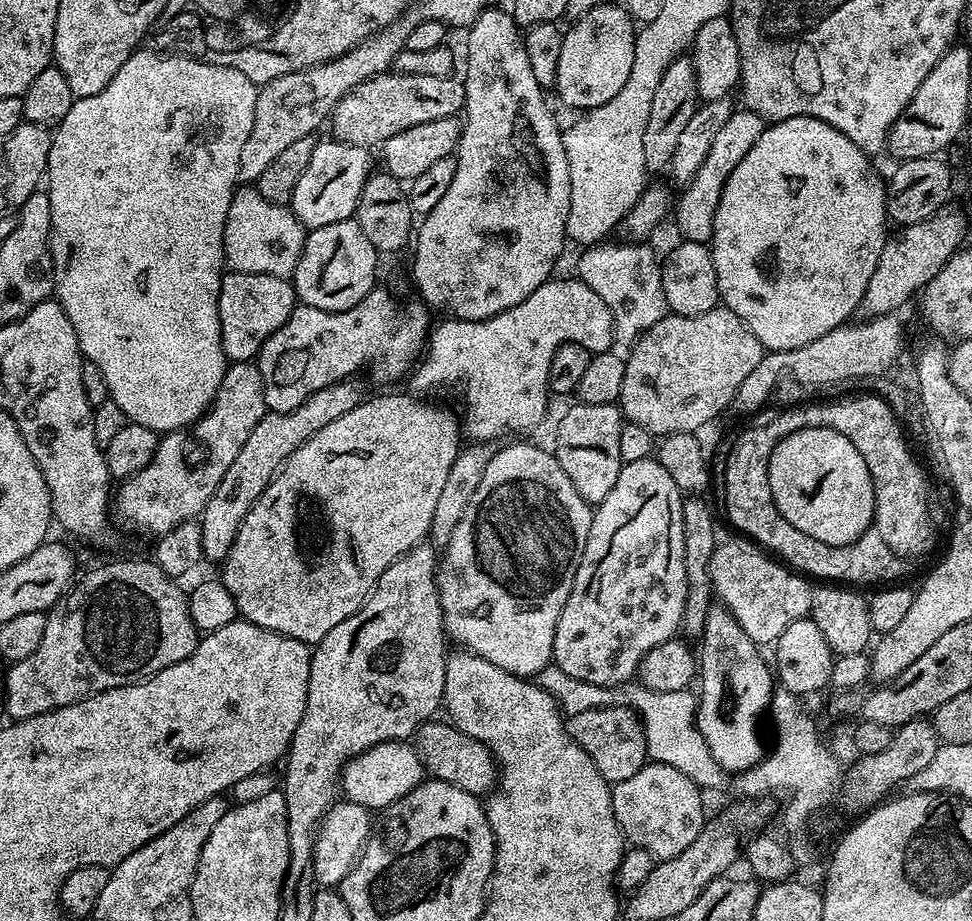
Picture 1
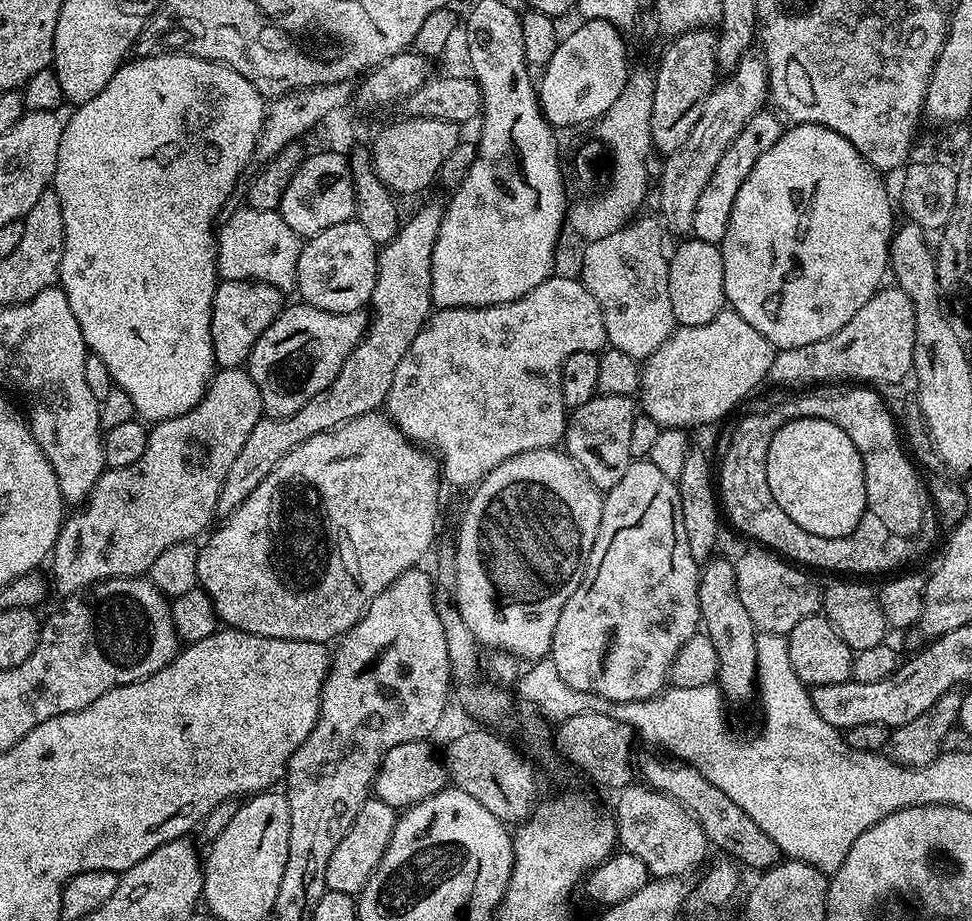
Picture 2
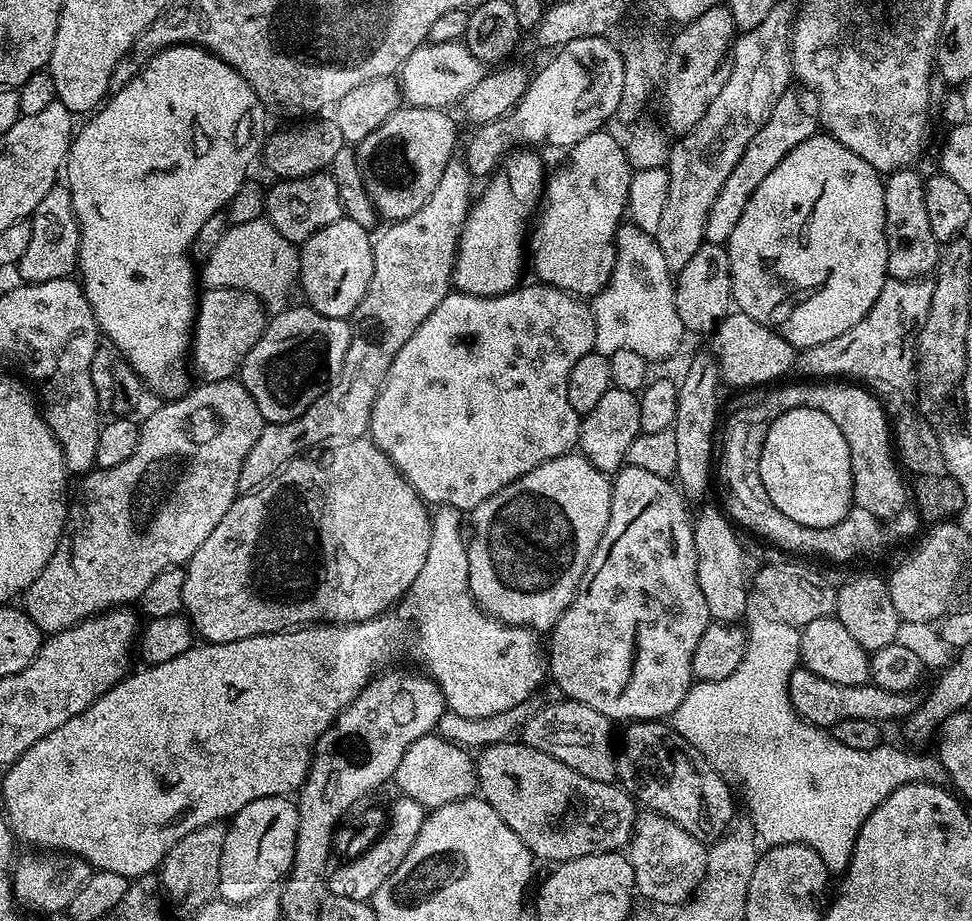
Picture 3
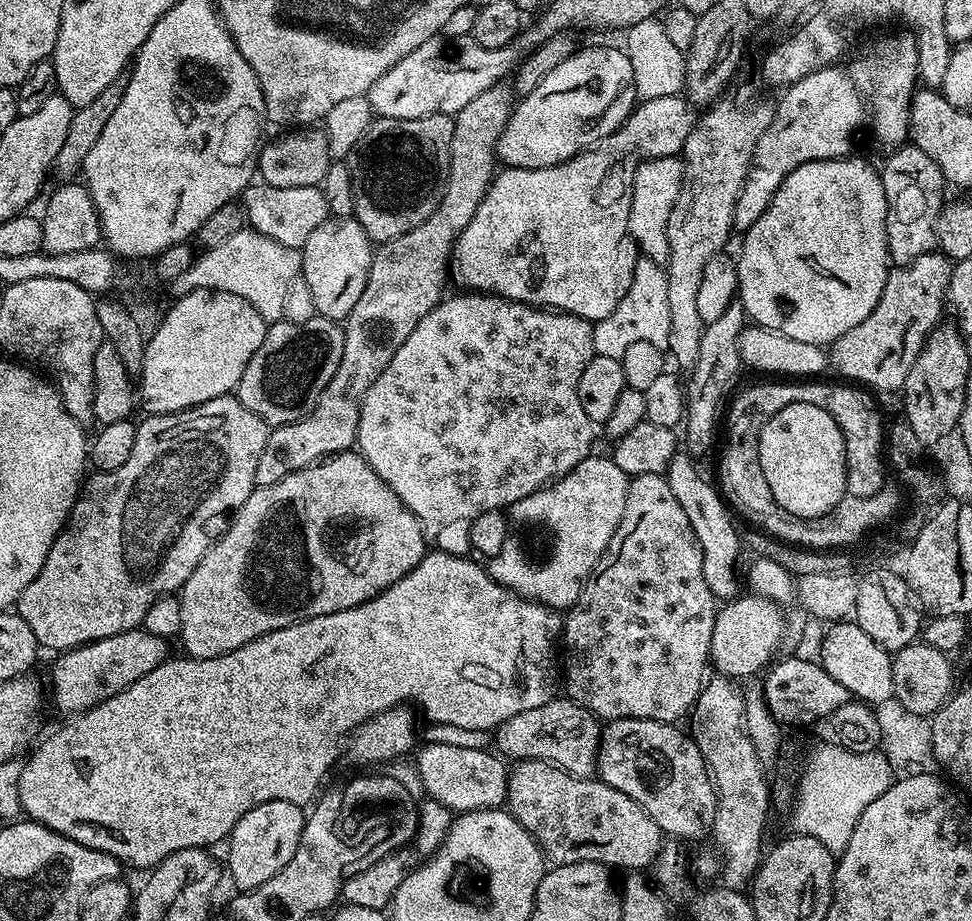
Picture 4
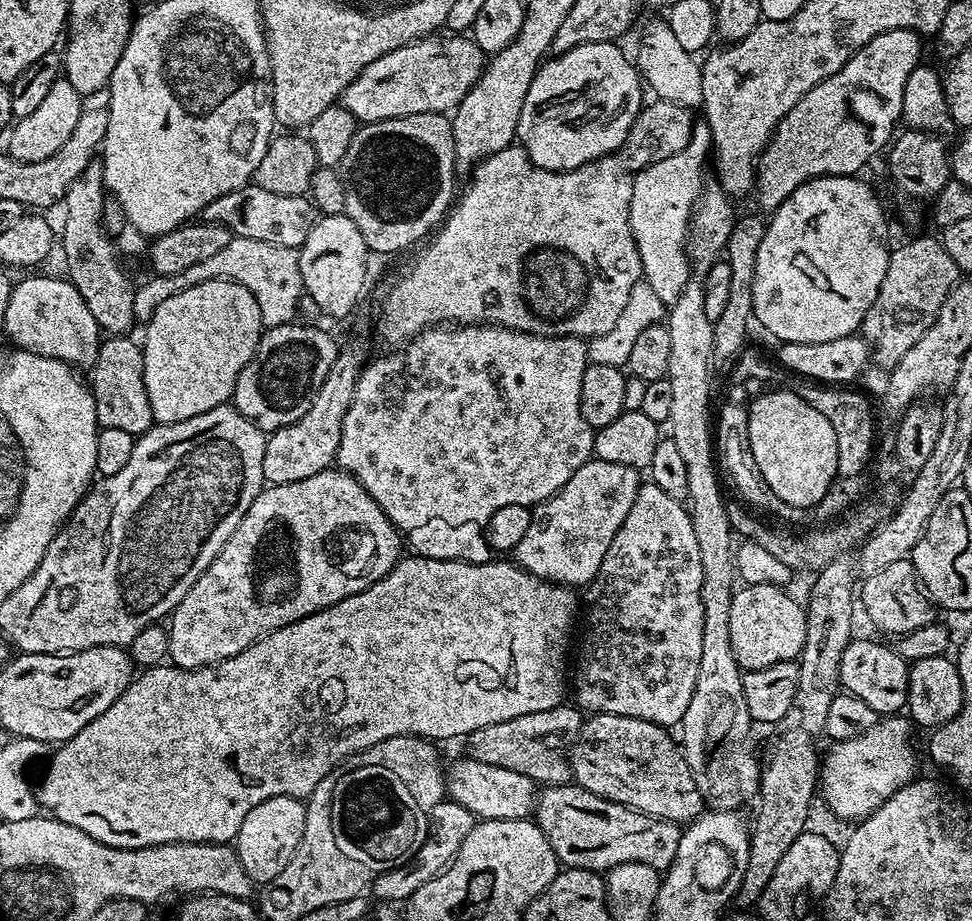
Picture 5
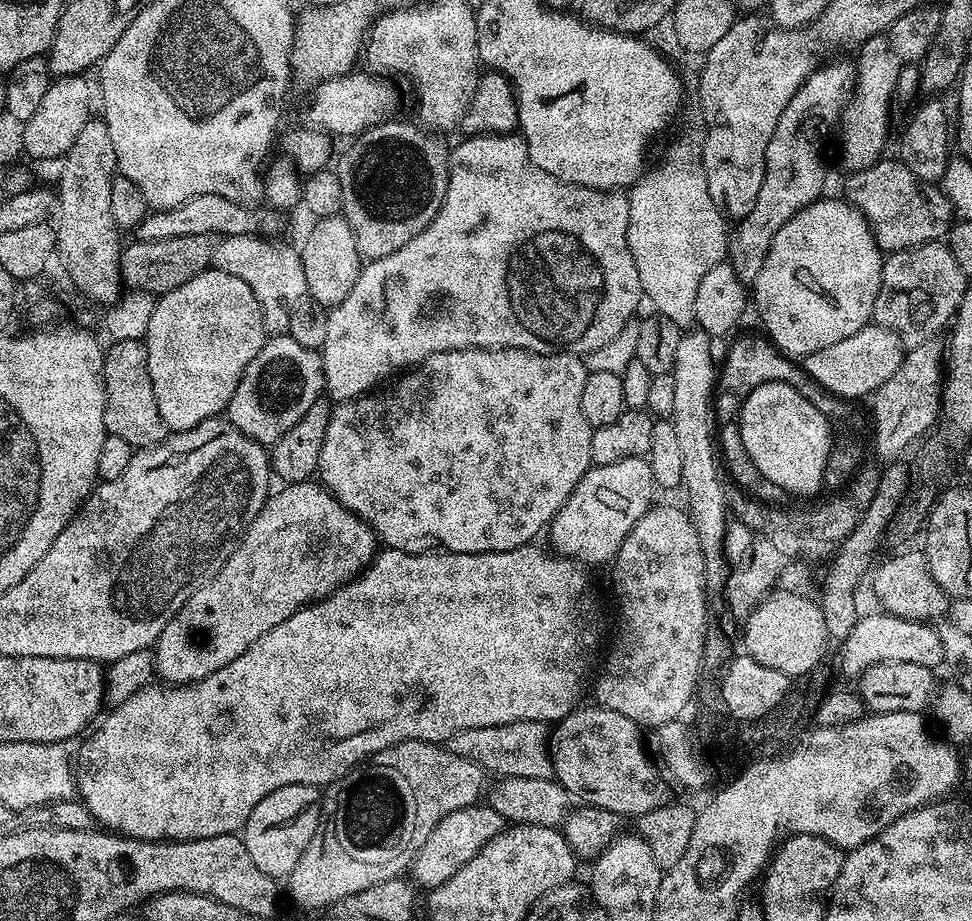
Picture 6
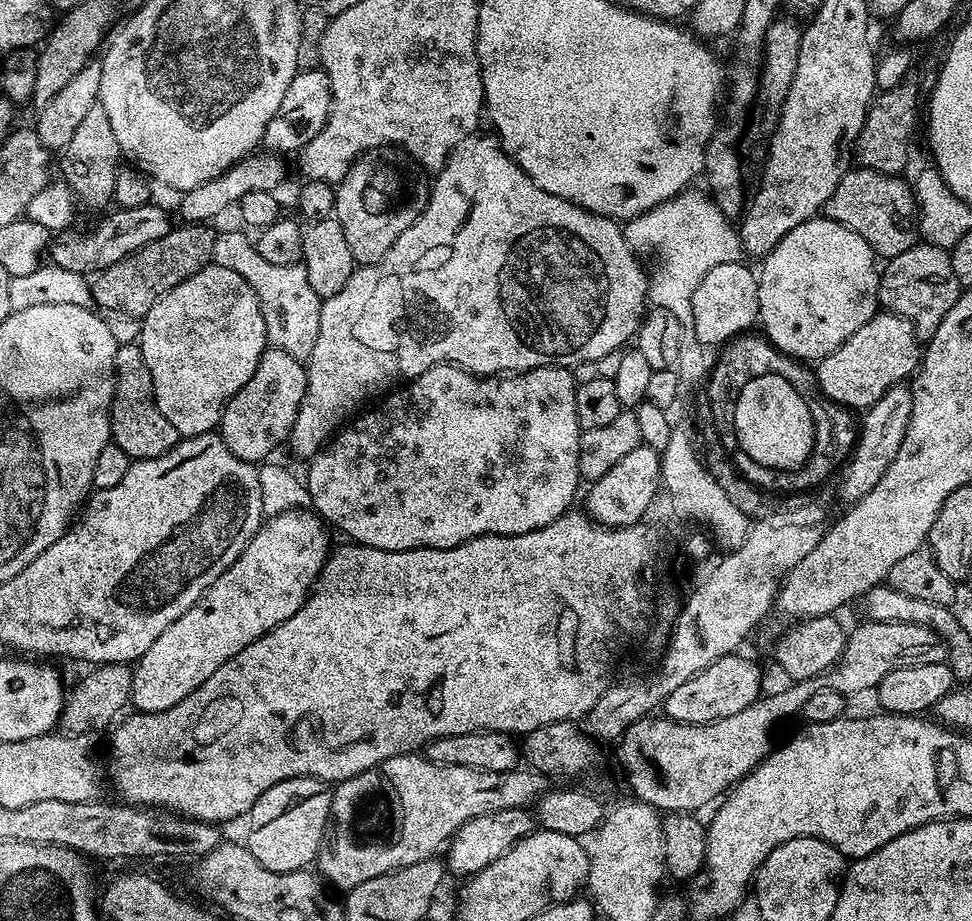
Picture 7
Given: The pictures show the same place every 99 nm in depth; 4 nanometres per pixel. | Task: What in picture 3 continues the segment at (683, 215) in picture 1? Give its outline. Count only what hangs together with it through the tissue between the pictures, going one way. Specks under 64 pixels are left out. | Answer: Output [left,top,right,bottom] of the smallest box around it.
[704,90,818,245]

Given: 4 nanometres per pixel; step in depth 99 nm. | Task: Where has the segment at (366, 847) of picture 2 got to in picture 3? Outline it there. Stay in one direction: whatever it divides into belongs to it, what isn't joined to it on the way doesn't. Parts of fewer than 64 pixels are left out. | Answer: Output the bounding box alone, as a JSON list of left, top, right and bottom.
[326,794,426,901]

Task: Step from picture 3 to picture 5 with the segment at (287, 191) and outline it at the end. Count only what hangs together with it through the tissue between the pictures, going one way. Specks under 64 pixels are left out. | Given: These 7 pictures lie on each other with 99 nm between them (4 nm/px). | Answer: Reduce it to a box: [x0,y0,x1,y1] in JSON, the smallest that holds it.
[202,182,317,250]

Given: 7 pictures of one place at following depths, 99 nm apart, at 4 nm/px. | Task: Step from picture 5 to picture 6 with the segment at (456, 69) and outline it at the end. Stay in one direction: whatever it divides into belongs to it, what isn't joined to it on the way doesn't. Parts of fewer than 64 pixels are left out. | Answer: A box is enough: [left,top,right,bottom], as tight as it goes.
[307,70,396,138]

